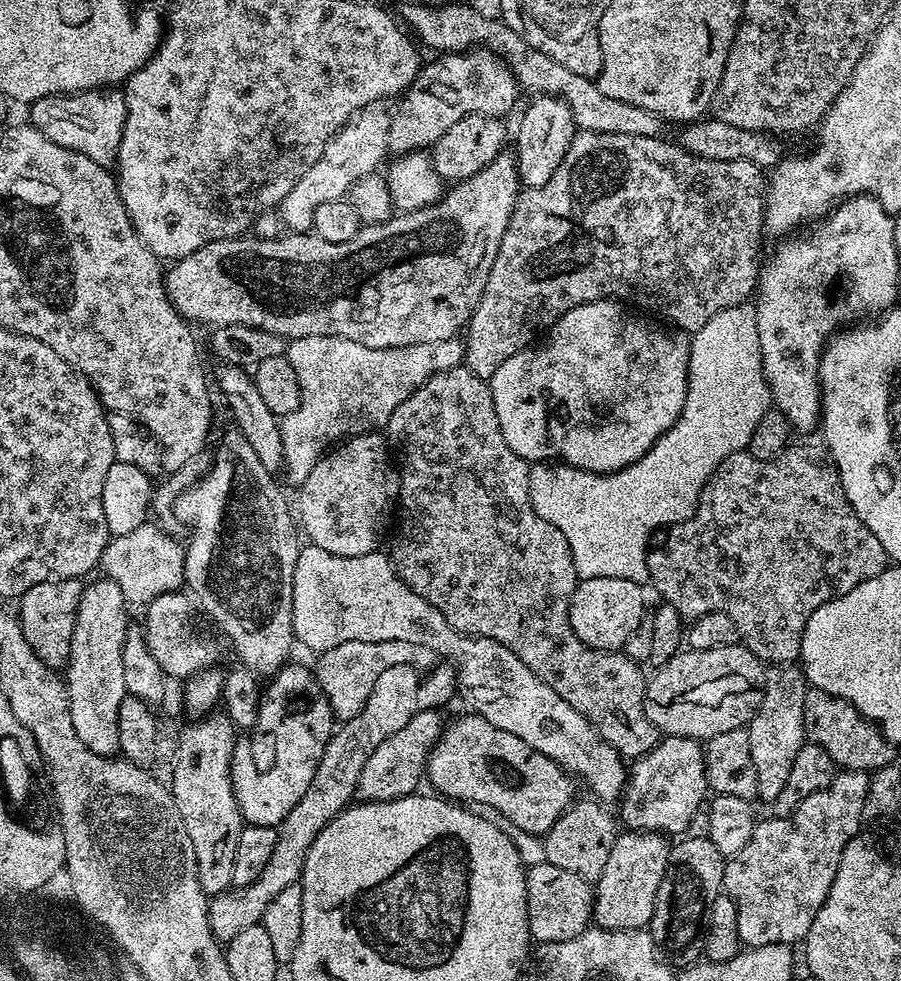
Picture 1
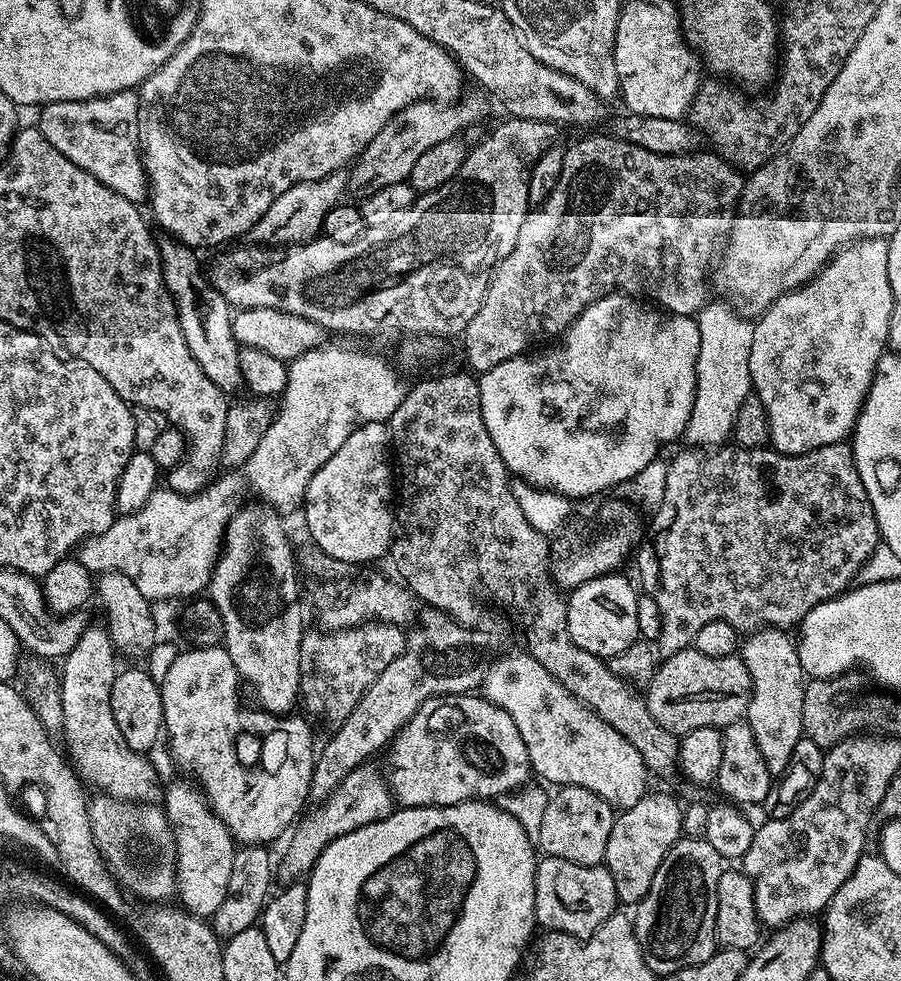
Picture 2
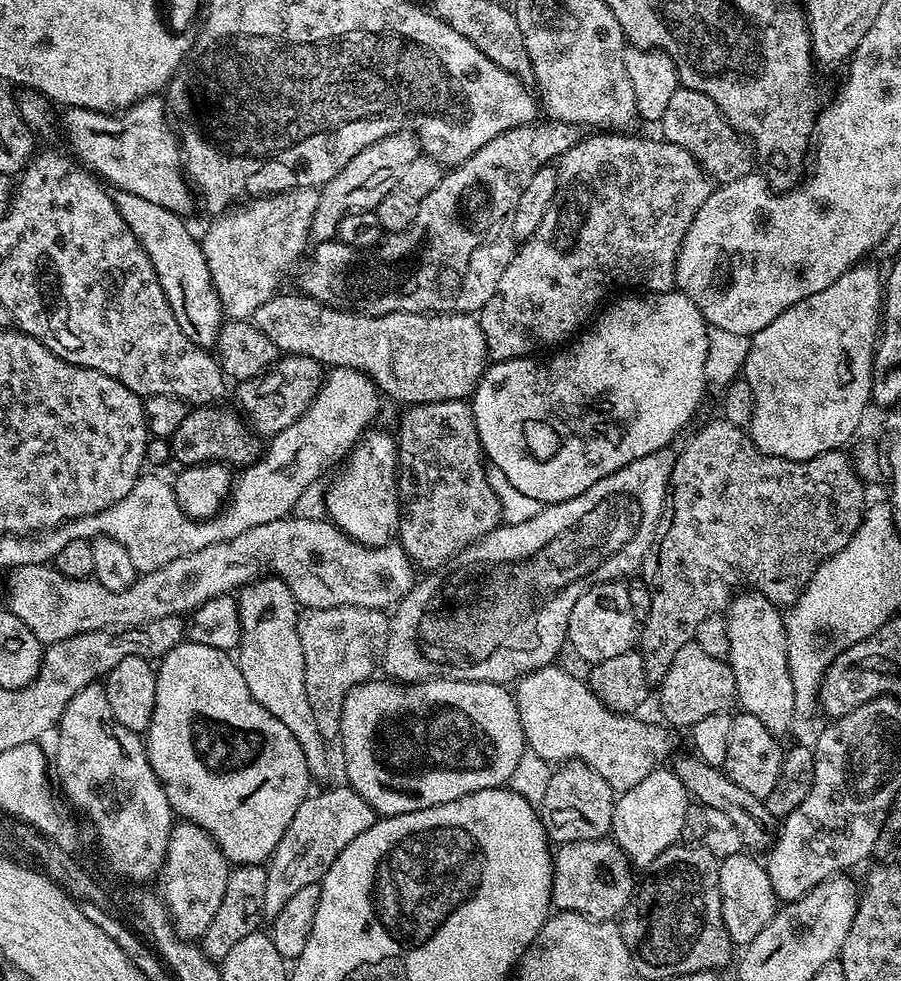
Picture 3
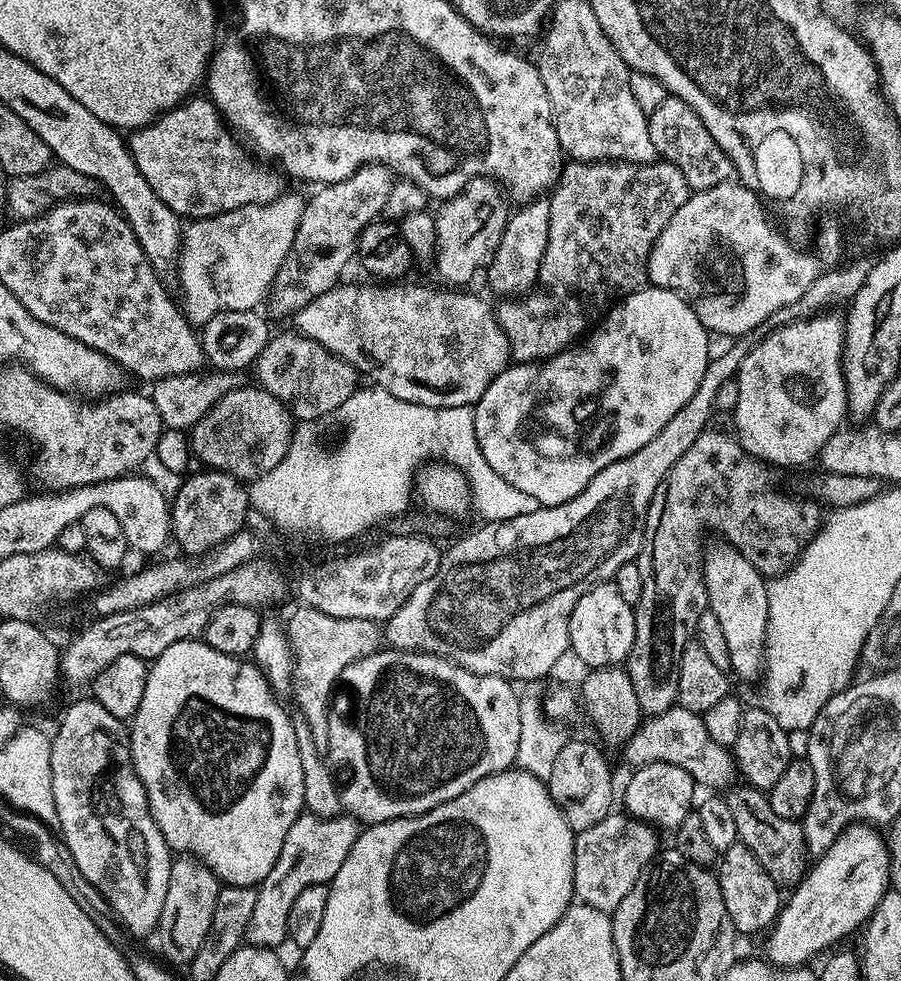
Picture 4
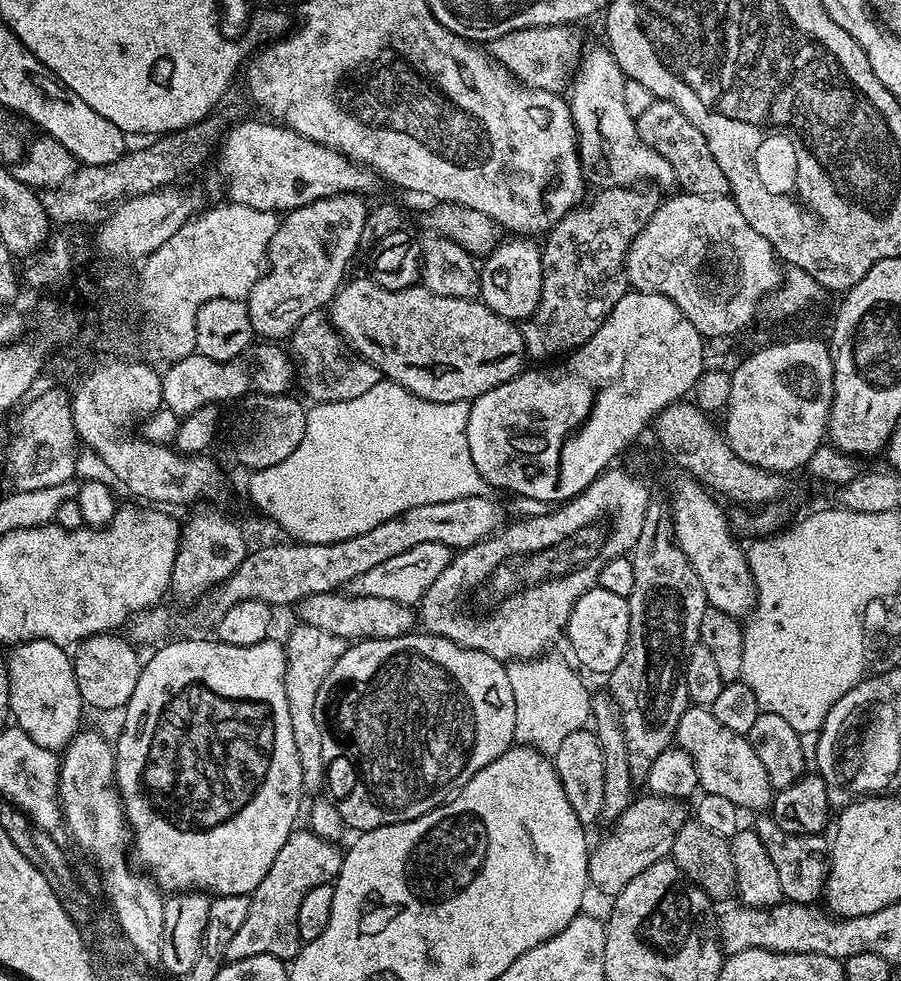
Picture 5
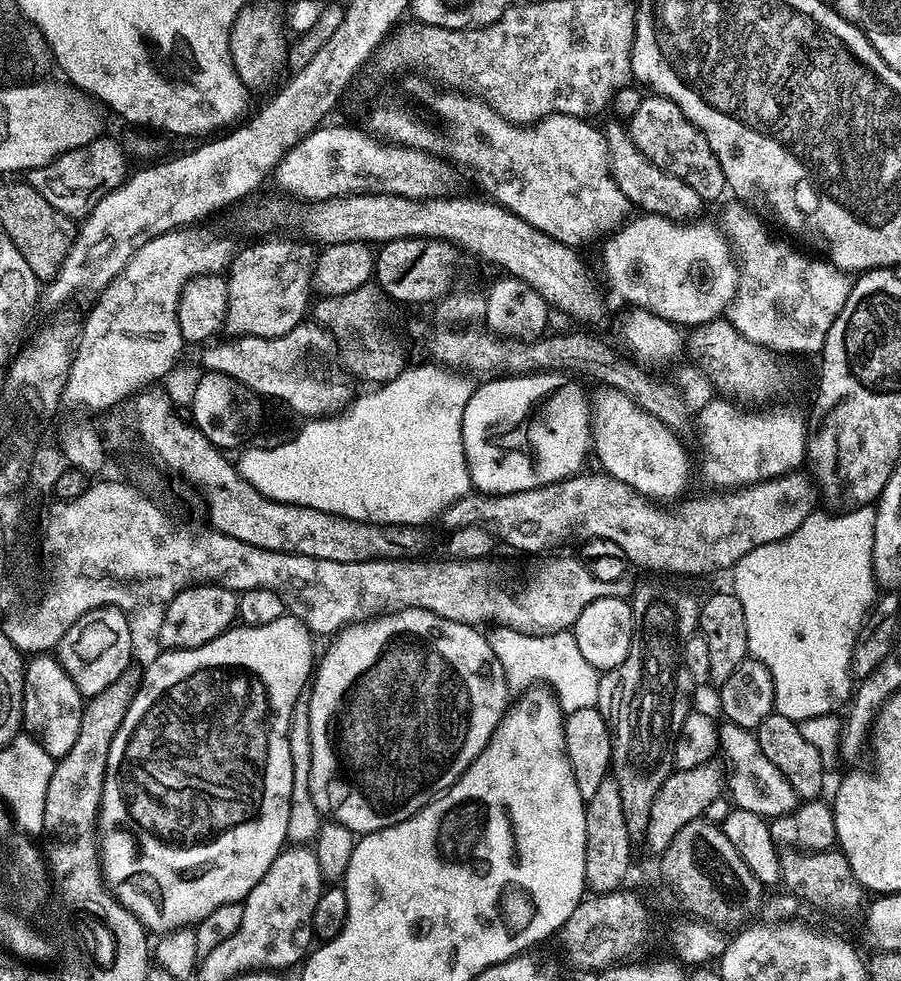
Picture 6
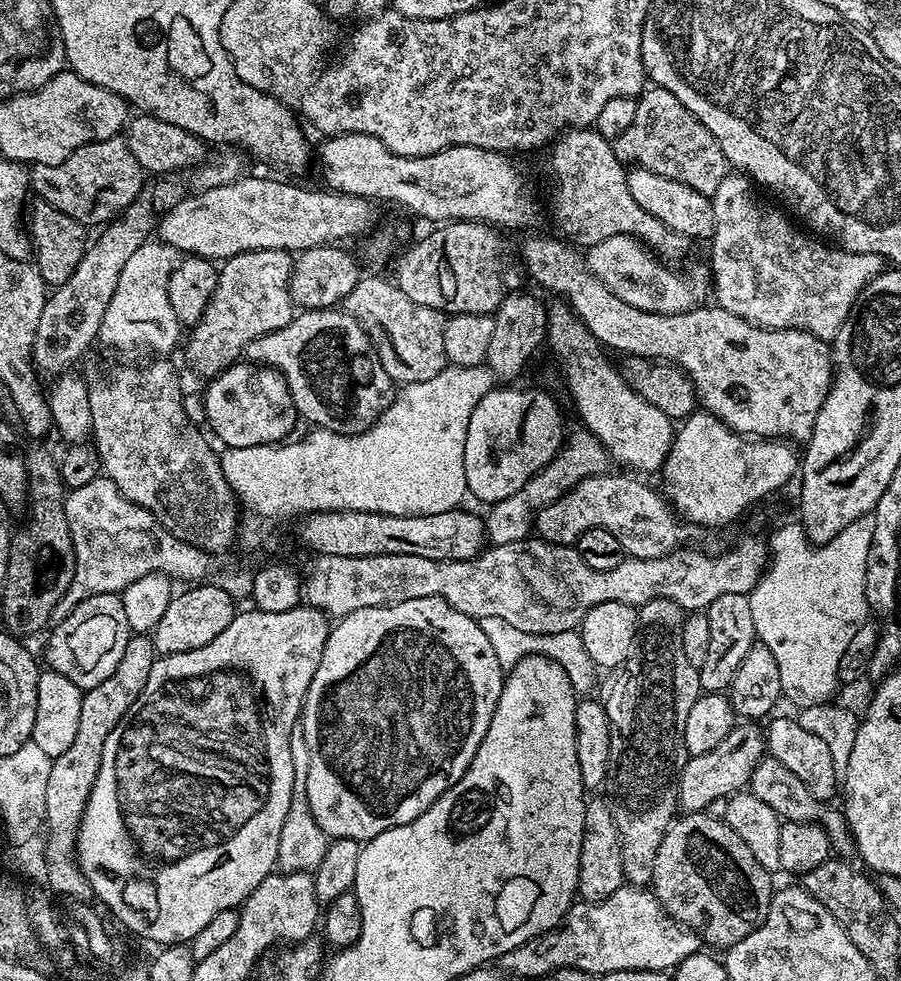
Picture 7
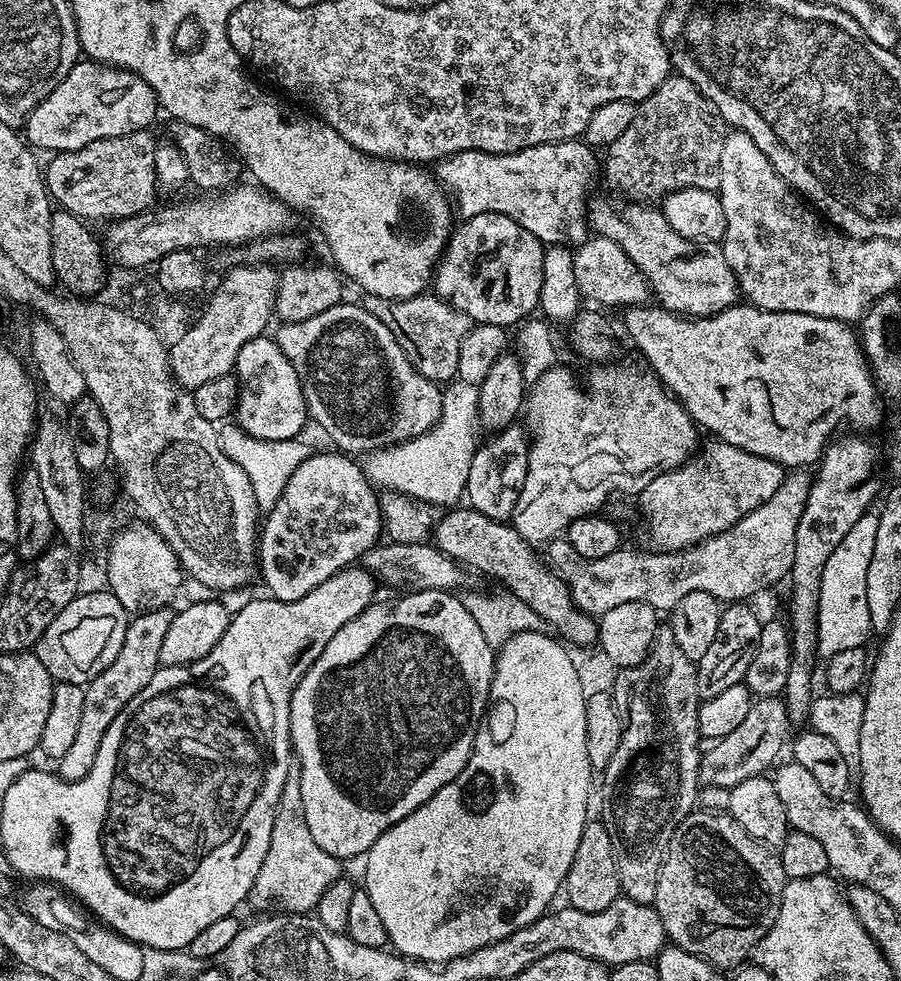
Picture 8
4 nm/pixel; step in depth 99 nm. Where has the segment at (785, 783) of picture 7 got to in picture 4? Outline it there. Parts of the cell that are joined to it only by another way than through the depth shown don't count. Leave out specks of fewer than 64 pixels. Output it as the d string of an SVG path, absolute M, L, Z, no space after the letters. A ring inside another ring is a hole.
M679 706L667 708L657 716L647 717L637 732L622 745L622 752L625 762L632 764L633 769L650 762L670 762L670 766L682 766L682 770L686 770L701 789L708 788L704 790L727 789L733 783L731 780L738 776L731 751L714 742L710 734L706 734L703 715Z

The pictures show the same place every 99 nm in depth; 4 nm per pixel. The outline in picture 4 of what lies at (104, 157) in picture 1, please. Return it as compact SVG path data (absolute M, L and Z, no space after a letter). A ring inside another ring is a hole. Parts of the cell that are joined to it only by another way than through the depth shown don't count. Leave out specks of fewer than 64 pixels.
M189 98L183 104L161 112L151 124L131 133L132 140L130 136L127 141L128 149L132 152L142 178L150 182L150 190L154 190L154 194L158 194L158 198L162 198L162 202L166 202L166 206L170 206L170 210L174 210L177 216L189 221L205 220L247 204L268 204L278 199L286 188L285 177L275 167L265 166L251 155L248 157L236 145L237 137L226 127L215 104L207 98L196 99Z

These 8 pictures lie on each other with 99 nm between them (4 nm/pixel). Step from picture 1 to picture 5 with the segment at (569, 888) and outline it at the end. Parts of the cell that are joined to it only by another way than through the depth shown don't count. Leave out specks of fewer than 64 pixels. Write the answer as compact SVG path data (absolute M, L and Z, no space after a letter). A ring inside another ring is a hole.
M644 794L644 797L633 799L632 804L625 810L620 819L611 825L612 828L600 841L591 845L588 853L588 879L593 889L605 892L608 898L615 897L617 892L623 890L630 878L638 878L642 870L654 866L654 862L671 857L674 838L678 838L678 830L682 830L684 821L689 819L690 812L684 809L685 805L670 796L653 796Z

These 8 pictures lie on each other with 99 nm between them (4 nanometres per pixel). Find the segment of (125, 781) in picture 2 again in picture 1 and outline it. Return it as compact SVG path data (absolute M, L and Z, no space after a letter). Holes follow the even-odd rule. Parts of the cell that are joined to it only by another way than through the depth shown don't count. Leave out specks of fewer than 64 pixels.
M105 576L97 578L99 579L96 582L85 585L83 596L76 609L74 634L71 635L70 654L64 672L64 681L70 702L71 722L78 738L81 738L87 748L96 754L113 757L120 749L118 746L118 707L127 696L122 646L125 644L125 631L129 626L130 617L126 612L127 600L118 584Z

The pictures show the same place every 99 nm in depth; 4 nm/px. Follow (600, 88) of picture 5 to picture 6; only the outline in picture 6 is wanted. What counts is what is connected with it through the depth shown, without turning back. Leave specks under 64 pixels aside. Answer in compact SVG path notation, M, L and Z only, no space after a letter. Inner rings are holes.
M623 123L614 125L610 130L607 129L606 139L608 155L612 161L612 177L618 190L626 194L629 205L636 207L637 204L640 207L637 209L644 214L673 218L693 217L696 214L694 212L702 207L700 195L690 186L686 186L682 178L674 178L674 174L654 166L650 158L646 158L646 154L642 154L638 146L634 146L632 137L628 135Z

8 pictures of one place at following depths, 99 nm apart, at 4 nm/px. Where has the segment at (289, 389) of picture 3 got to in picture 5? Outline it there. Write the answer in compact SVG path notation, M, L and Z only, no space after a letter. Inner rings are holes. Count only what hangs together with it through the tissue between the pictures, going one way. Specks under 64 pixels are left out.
M316 309L306 314L298 322L298 326L288 338L289 353L295 362L296 384L304 390L305 394L315 403L328 403L330 401L349 401L350 398L360 398L371 387L380 384L376 376L366 376L364 360L360 364L352 364L352 374L346 376L346 364L338 362L339 333L331 324L331 319L323 309Z

